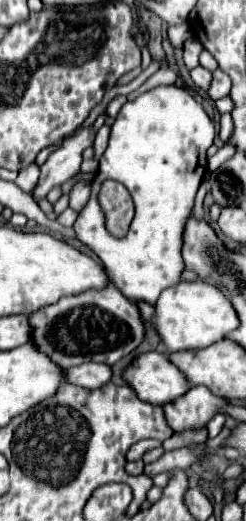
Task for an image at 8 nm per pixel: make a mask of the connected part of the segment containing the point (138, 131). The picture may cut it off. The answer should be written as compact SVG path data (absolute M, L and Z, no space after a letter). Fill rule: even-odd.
M160 85L152 91L142 93L138 99L128 101L120 109L120 113L112 125L108 147L106 147L104 155L100 157L98 177L92 183L92 197L90 197L88 205L80 211L80 215L74 223L74 231L78 233L78 239L98 255L98 259L102 261L102 265L108 273L108 279L128 299L132 299L132 301L142 299L148 303L156 303L162 289L176 285L180 281L180 273L184 271L182 231L184 231L188 217L192 215L194 197L196 197L200 181L206 173L206 149L214 143L214 135L216 135L214 123L210 121L204 107L188 91L184 91L182 87L176 87L176 85ZM106 179L120 181L132 193L132 199L136 205L136 217L130 225L128 235L122 239L114 237L106 229L106 217L98 203L100 185Z

